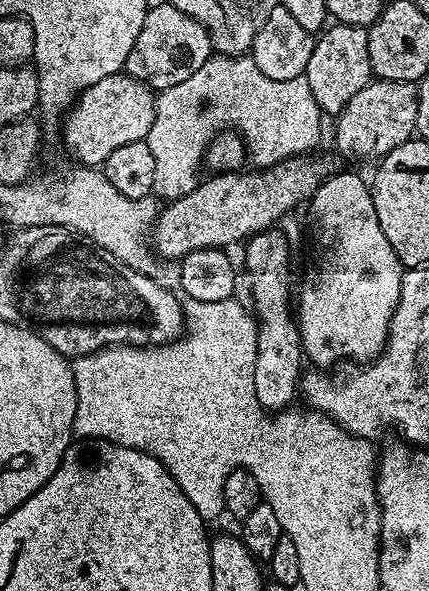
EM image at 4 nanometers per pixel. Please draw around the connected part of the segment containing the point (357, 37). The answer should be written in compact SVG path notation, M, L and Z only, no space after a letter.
M334 23L327 26L314 40L306 72L308 89L316 97L316 105L327 116L336 117L372 81L370 62L368 61L368 30L356 25Z

